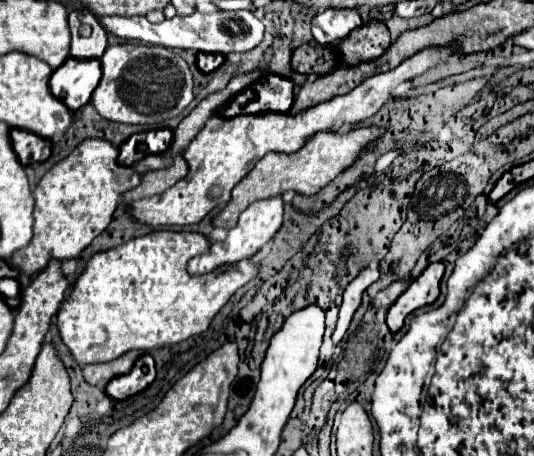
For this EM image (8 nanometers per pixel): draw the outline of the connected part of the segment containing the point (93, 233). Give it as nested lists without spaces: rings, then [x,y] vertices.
[[[98,138],[84,140],[38,182],[34,190],[34,236],[26,248],[12,254],[10,266],[32,278],[42,272],[50,260],[76,258],[108,228],[120,196],[138,184],[140,176],[132,172],[132,168],[118,164],[118,150],[110,142]]]

